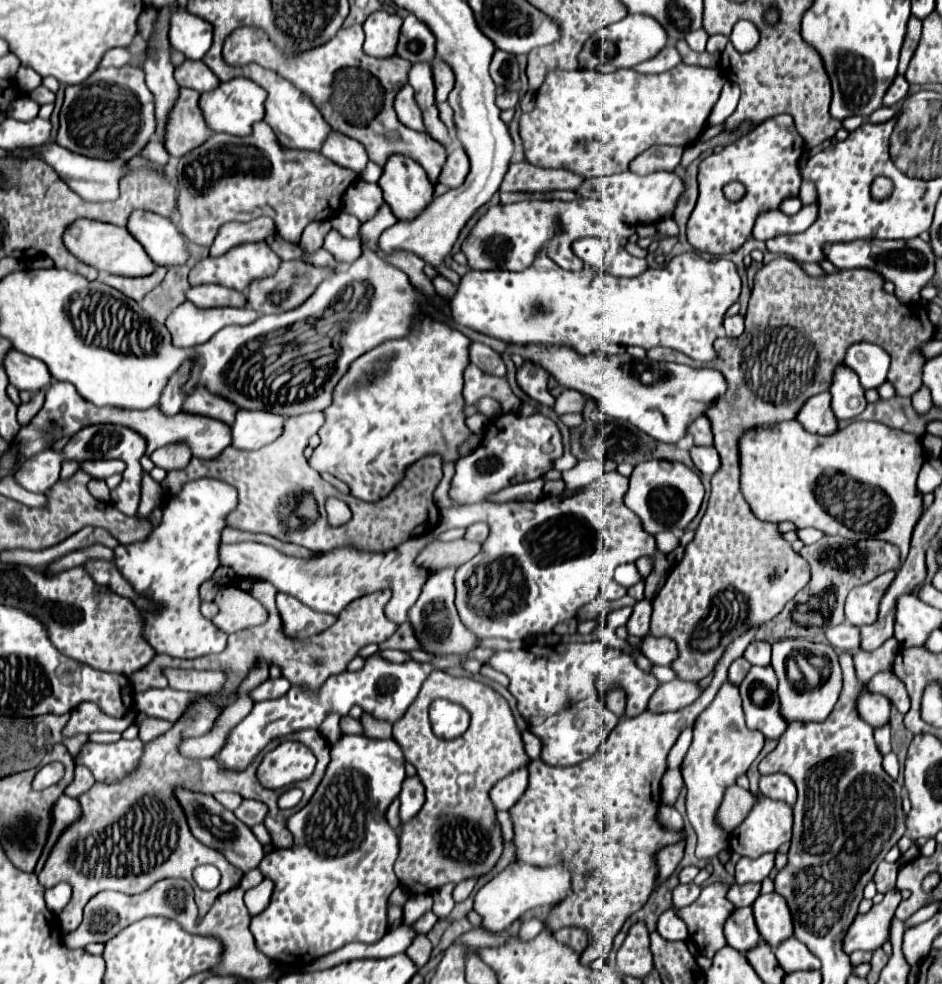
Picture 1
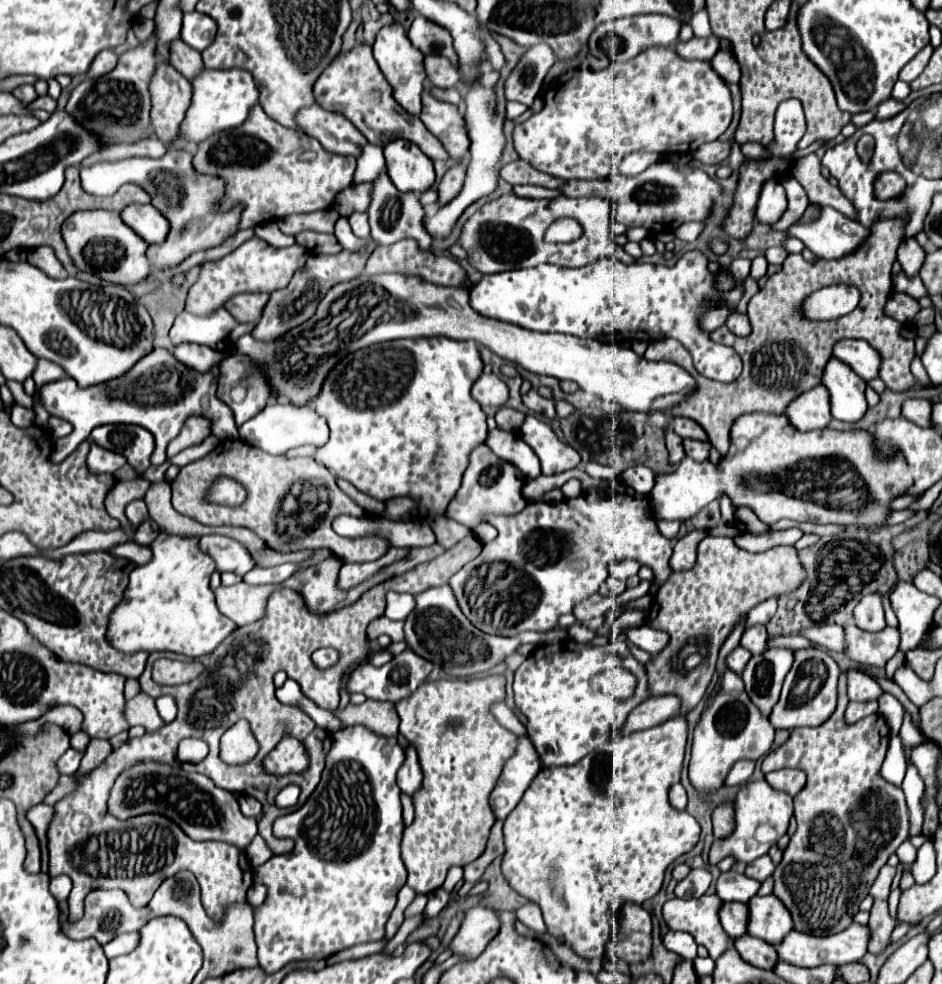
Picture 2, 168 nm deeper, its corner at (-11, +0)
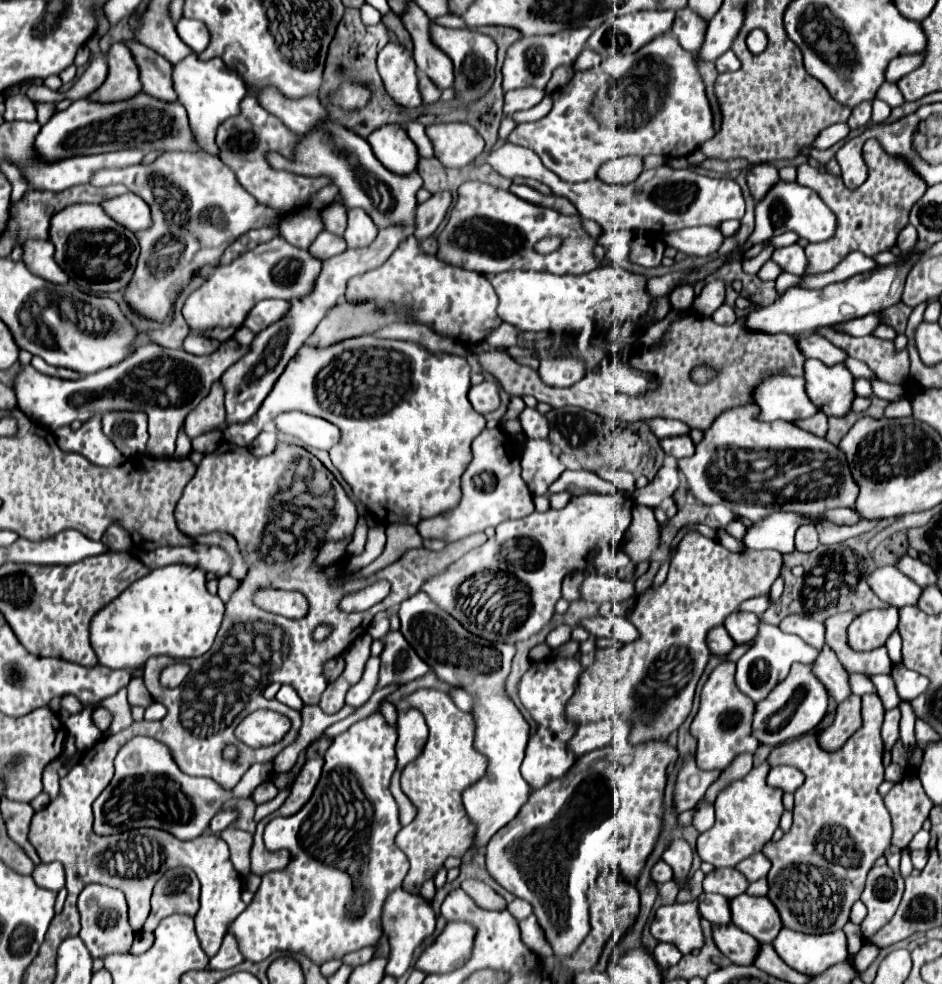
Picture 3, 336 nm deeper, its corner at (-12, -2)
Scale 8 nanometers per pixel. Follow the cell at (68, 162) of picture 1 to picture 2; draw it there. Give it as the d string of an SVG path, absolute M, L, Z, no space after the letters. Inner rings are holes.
M169 150L163 158L125 158L117 162L95 162L91 166L79 166L81 186L85 192L93 196L113 196L119 186L133 182L143 186L157 210L167 216L171 222L171 234L163 246L149 246L149 258L155 266L177 266L183 258L197 250L209 250L219 246L225 238L231 236L231 226L239 222L239 210L231 214L211 214L211 206L215 206L215 198L223 192L223 182L219 178L203 178L203 174L195 174L191 164L191 154L185 150Z

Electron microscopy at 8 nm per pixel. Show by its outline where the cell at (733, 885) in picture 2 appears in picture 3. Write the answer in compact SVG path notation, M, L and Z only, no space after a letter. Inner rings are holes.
M716 868L710 874L706 874L702 886L704 892L732 898L738 896L740 892L746 892L748 882L744 880L744 876L740 876L740 872L736 872L736 868Z

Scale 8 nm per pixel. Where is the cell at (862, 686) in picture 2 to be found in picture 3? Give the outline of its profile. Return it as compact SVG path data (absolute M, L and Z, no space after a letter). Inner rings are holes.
M828 644L822 646L818 658L812 662L812 674L822 682L826 688L828 696L840 704L850 696L850 686L848 686L848 672L840 666L834 650L830 650Z

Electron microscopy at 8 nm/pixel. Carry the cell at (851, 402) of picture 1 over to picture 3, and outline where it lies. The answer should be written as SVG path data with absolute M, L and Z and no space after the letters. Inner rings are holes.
M820 360L804 362L806 394L826 416L844 416L850 412L854 398L854 376L844 364L826 366Z

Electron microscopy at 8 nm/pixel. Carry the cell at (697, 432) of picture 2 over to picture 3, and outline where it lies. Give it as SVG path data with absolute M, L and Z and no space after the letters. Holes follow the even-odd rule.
M650 418L646 420L650 430L656 434L656 438L668 438L668 436L680 436L688 434L690 428L682 424L680 420L668 420L668 418Z

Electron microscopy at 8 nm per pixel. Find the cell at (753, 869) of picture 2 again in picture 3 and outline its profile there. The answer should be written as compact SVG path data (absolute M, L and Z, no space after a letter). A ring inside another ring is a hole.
M758 852L758 854L754 854L754 856L748 856L746 860L742 860L740 864L736 864L736 870L740 872L740 874L744 874L744 878L748 880L748 882L756 882L758 878L764 878L766 874L768 874L768 870L770 870L770 860L762 854L762 852Z

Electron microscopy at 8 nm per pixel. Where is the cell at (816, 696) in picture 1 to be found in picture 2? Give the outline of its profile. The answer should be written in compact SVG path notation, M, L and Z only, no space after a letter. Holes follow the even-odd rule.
M817 648L795 650L795 660L793 660L793 666L791 666L787 678L785 678L781 698L775 704L775 710L771 712L771 718L769 718L771 724L775 728L785 728L785 730L791 730L791 728L797 728L797 726L821 726L837 708L839 674L841 674L839 664L827 652L817 650ZM819 660L823 660L823 664L827 668L827 678L821 684L819 692L813 696L813 664L817 664Z

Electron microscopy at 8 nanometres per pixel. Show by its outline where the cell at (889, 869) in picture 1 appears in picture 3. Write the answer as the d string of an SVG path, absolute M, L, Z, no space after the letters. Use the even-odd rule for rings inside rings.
M874 866L868 872L866 886L862 892L862 902L868 914L862 922L862 936L868 938L876 934L888 920L892 920L900 898L904 892L904 876L896 874L890 866Z

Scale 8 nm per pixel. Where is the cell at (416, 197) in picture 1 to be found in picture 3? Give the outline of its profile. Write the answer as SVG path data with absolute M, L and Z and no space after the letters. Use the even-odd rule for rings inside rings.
M384 124L370 132L368 142L374 150L374 156L396 174L410 174L416 170L418 152L410 136L400 124Z

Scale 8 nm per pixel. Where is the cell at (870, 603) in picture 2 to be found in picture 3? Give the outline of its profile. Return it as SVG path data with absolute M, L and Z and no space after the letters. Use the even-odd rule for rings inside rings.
M866 610L848 626L848 644L856 652L870 652L886 644L898 626L898 610Z

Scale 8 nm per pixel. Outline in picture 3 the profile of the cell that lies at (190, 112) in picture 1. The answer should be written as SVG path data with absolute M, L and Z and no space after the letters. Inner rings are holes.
M122 40L132 56L136 58L138 70L140 70L140 84L144 92L150 92L150 96L156 96L160 100L176 100L176 92L172 88L172 64L164 60L164 56L148 50L138 40Z

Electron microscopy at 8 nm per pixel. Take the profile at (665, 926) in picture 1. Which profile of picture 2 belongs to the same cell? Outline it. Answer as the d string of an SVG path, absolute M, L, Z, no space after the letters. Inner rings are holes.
M669 930L663 938L663 944L667 950L679 954L681 958L687 958L687 960L695 960L697 958L697 942L691 934L685 934L685 932L673 932Z

